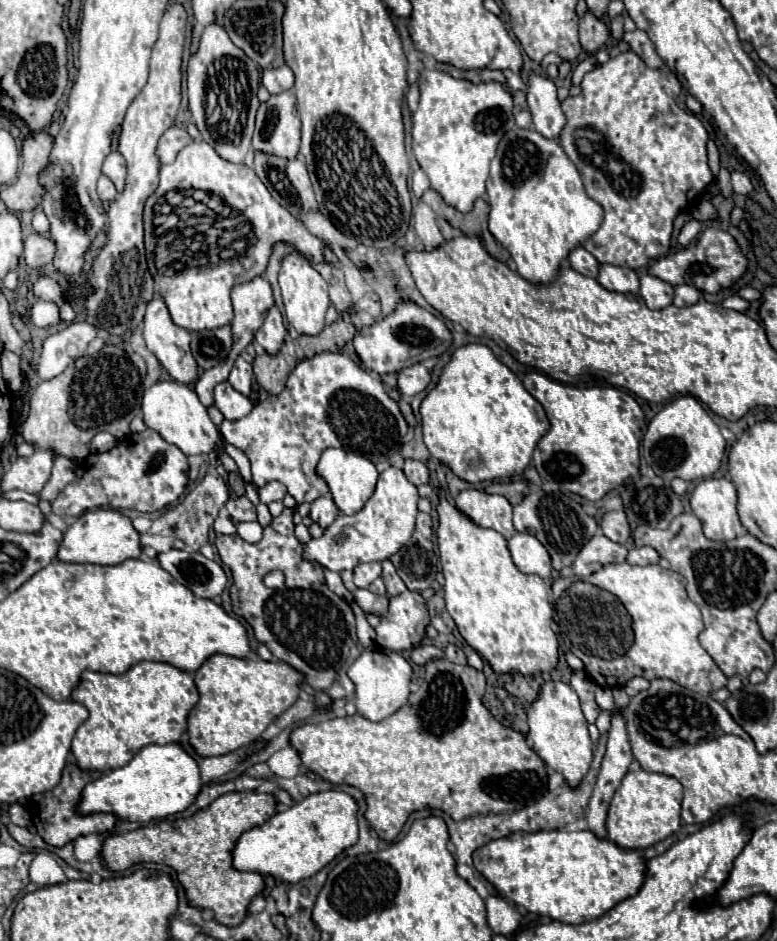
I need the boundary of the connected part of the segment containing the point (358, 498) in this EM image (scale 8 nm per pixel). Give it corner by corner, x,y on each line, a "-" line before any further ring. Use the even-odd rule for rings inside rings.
327,448
321,454
317,470
325,478
325,482
329,484
333,500
335,500
337,508
343,514
355,514
365,506
365,502
375,492
375,482
377,482
377,476
379,476
377,468
375,468
375,464
371,460
367,460
363,456
357,456
353,452
345,452
343,448

